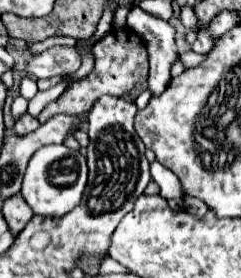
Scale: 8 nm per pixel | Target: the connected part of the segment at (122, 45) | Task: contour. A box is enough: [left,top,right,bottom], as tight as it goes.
[37,27,149,123]

